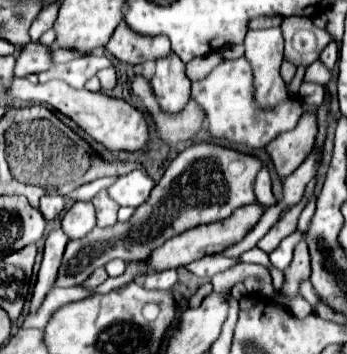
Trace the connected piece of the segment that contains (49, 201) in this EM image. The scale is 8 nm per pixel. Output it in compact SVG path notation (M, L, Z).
M45 194L41 198L41 204L39 204L39 210L43 214L45 220L53 220L55 216L59 216L65 208L65 198L63 196L51 196L51 194Z

